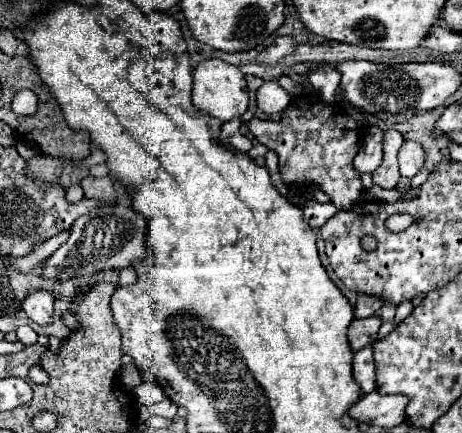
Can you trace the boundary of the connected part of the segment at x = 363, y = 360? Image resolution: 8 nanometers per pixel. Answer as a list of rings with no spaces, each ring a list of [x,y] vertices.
[[[364,347],[364,349],[356,351],[356,355],[354,355],[354,377],[360,383],[364,393],[372,393],[376,389],[372,347]]]

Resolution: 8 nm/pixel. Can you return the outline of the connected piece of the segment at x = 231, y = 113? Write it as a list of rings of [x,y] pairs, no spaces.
[[[208,59],[202,61],[196,69],[194,69],[194,89],[192,89],[192,105],[196,109],[200,109],[202,113],[208,113],[216,119],[220,119],[222,123],[242,117],[248,109],[250,97],[248,97],[248,87],[246,87],[246,79],[242,75],[242,71],[234,65],[226,65],[220,59]]]

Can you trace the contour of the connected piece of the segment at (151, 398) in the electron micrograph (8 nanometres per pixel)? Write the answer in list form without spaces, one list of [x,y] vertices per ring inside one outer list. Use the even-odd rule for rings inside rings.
[[[142,383],[142,385],[138,385],[138,387],[132,391],[132,395],[134,395],[136,401],[140,401],[140,403],[144,403],[144,405],[152,405],[152,403],[156,403],[156,401],[166,399],[162,387],[156,385],[156,383]]]

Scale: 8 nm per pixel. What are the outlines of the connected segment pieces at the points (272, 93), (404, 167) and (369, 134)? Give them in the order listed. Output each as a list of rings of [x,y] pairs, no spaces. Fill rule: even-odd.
[[[264,81],[256,91],[256,107],[262,113],[280,113],[286,109],[286,103],[290,103],[290,95],[278,81]]]
[[[404,141],[404,145],[400,147],[400,153],[398,153],[402,177],[414,177],[424,167],[424,159],[426,159],[426,151],[422,149],[420,143]]]
[[[368,127],[352,165],[358,171],[358,175],[362,175],[362,173],[374,173],[380,167],[380,163],[382,163],[382,129]]]

